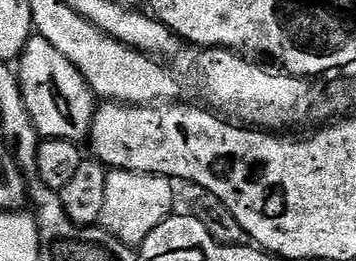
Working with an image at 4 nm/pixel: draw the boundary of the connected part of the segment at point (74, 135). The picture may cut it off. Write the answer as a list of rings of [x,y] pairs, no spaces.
[[[32,34],[23,46],[21,54],[18,56],[17,74],[19,77],[19,89],[23,95],[25,109],[29,111],[29,117],[33,125],[39,130],[43,139],[70,139],[72,141],[83,141],[90,136],[91,121],[97,110],[97,96],[92,91],[91,86],[81,77],[81,73],[75,68],[69,60],[61,57],[45,37],[38,34]]]

